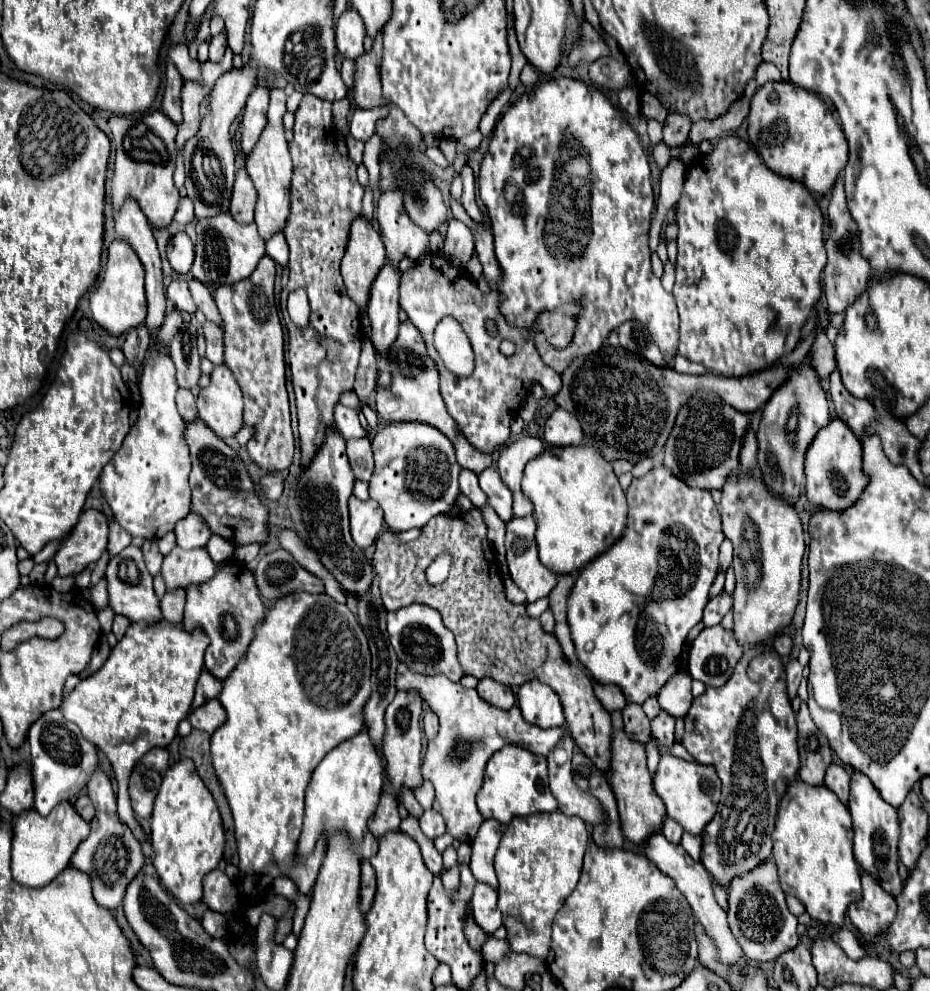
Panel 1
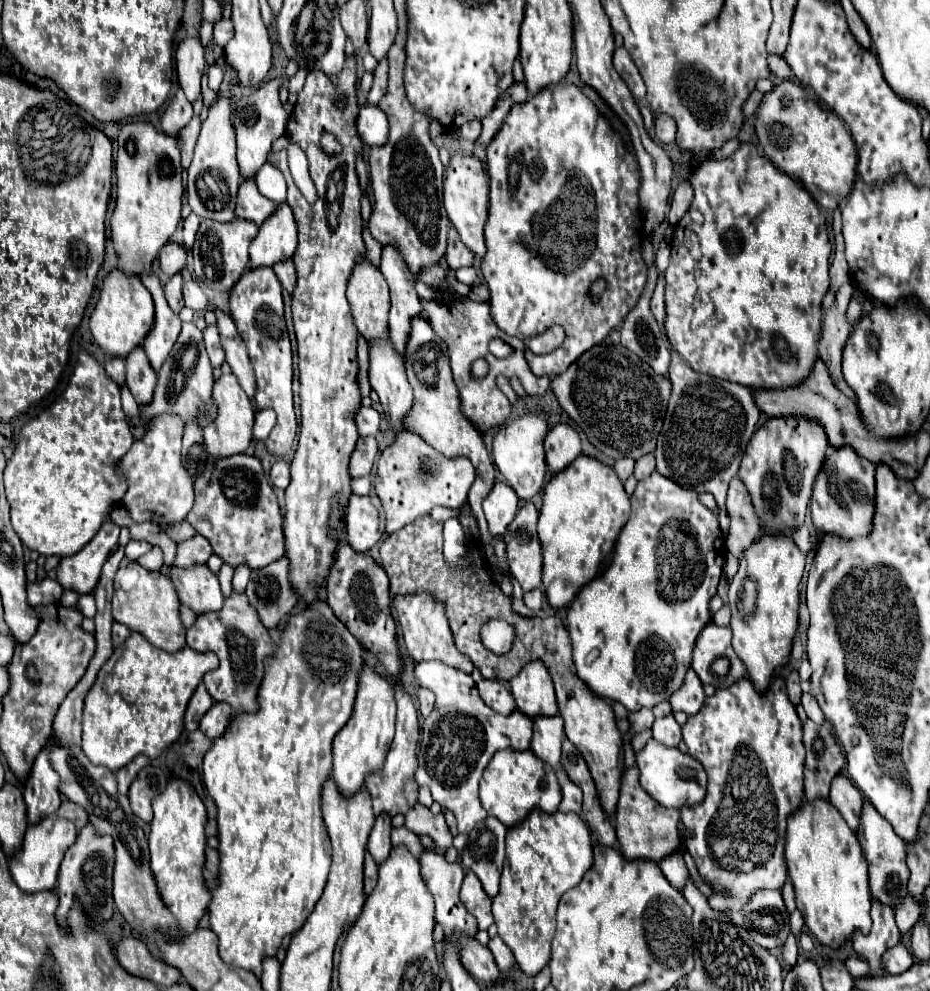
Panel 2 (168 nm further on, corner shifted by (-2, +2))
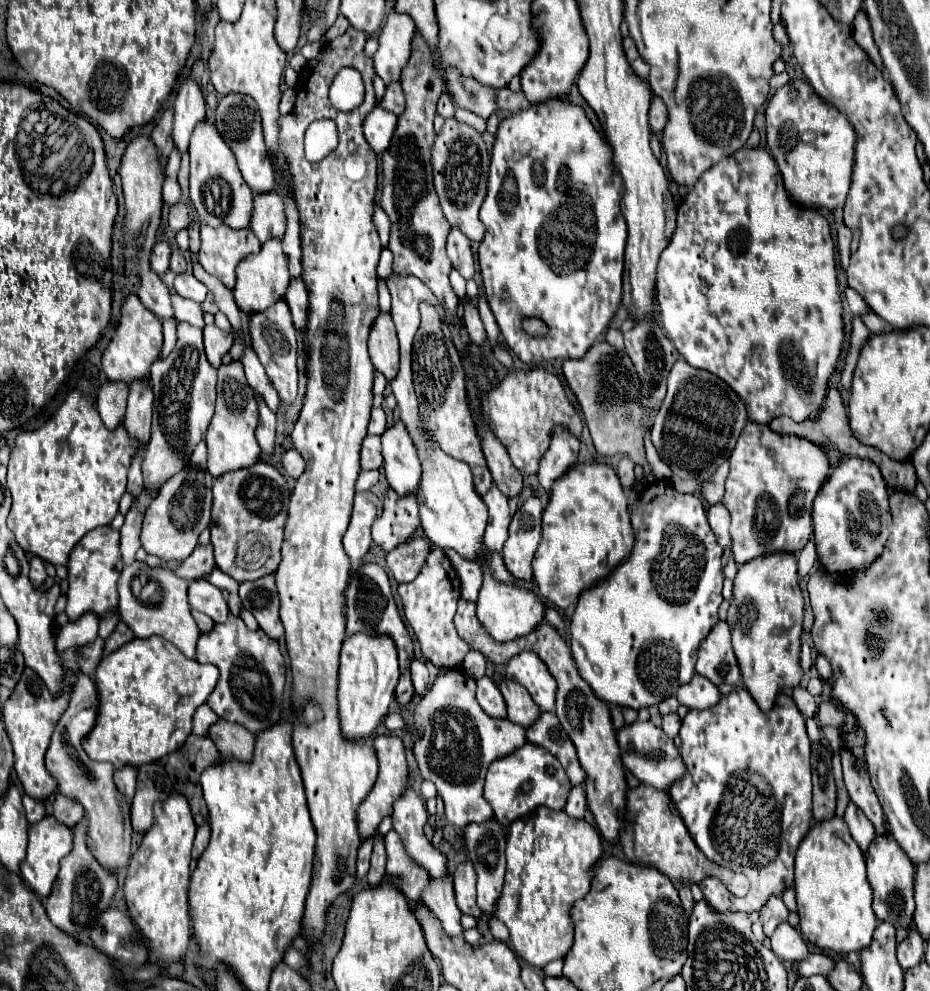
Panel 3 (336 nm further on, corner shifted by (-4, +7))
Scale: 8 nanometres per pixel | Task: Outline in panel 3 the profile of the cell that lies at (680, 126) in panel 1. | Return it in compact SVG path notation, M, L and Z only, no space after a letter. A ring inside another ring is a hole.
M655 96L653 102L651 102L651 110L649 110L651 128L653 128L657 134L661 134L663 128L665 128L665 124L667 124L667 120L669 120L669 114L667 114L665 104L661 104L661 100Z

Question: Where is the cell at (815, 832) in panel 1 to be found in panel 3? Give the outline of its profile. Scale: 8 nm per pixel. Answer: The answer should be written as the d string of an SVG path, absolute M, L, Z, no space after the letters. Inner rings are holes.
M839 816L833 820L821 820L821 824L813 822L803 836L795 856L795 892L797 912L801 916L799 926L809 942L823 950L841 954L859 952L871 944L879 920L871 908L873 894L865 858L857 848L857 842L849 836L847 824Z

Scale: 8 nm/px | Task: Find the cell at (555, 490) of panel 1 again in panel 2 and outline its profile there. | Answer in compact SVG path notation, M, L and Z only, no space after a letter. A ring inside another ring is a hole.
M579 455L567 469L559 471L549 485L545 485L543 489L543 507L539 513L539 539L541 539L541 547L543 547L543 587L545 591L551 589L551 593L559 593L559 595L547 595L547 603L555 609L565 607L567 603L571 603L571 599L575 597L575 593L591 579L595 579L601 569L605 567L609 555L613 553L615 541L623 529L623 525L627 523L629 517L629 497L623 489L621 479L615 475L615 471L609 465L599 463L593 457L585 457Z

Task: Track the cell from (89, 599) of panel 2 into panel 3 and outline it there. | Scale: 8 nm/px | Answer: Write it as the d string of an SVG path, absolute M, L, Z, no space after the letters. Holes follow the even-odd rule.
M87 612L85 618L77 618L75 622L69 622L67 628L59 630L57 644L59 648L69 648L69 646L91 644L97 638L99 638L99 618L95 612Z

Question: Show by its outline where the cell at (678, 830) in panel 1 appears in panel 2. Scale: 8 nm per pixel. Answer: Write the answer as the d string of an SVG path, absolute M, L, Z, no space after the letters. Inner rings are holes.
M681 851L665 857L665 859L659 863L659 867L661 867L663 875L667 877L667 881L671 881L671 885L673 885L675 889L681 891L681 889L685 887L687 877L689 877L689 871L687 871L687 867L685 867L683 853L681 853Z

